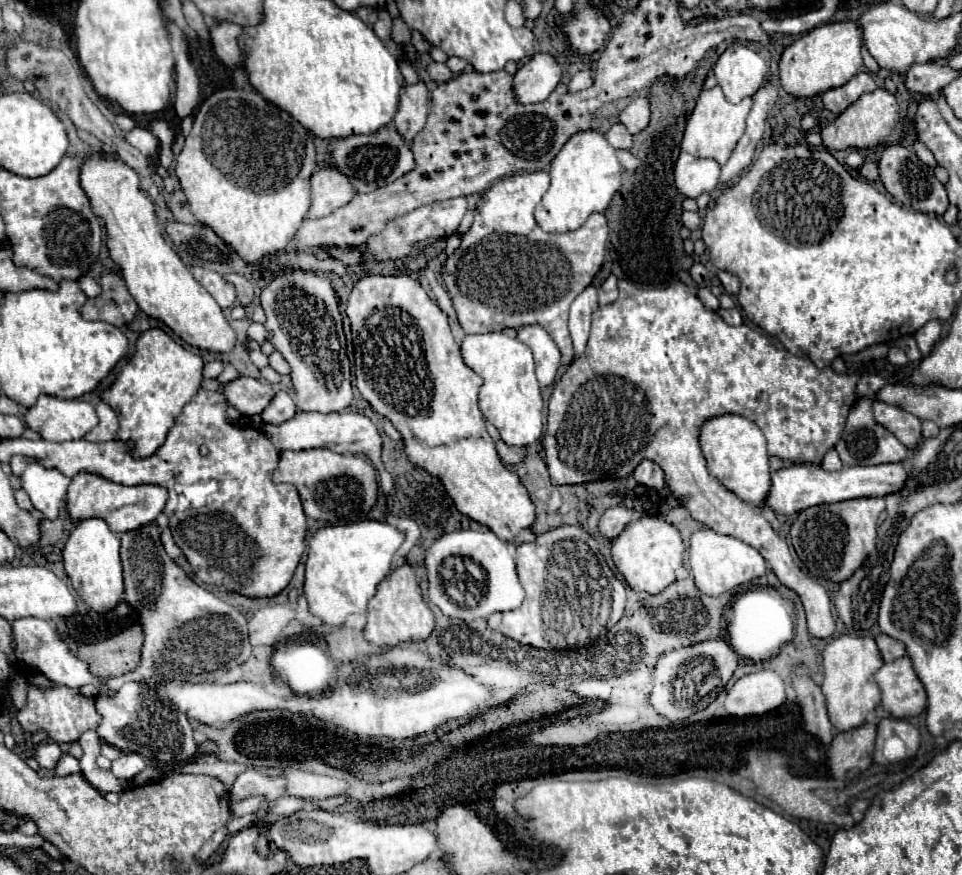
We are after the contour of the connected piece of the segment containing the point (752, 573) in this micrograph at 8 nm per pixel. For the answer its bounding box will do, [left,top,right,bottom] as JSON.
[690,527,766,597]

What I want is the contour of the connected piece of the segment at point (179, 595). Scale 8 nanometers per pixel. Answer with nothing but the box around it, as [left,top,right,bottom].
[120,523,252,683]

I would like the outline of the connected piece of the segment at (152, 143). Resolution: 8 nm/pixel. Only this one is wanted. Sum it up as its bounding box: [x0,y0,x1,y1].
[126,127,158,157]

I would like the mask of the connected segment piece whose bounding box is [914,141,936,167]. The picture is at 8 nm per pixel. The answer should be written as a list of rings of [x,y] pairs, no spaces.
[[[916,141],[916,143],[914,143],[914,151],[916,151],[916,155],[918,155],[918,159],[920,159],[922,163],[926,163],[926,165],[930,165],[930,167],[936,167],[936,159],[934,159],[932,151],[930,151],[924,143]]]

